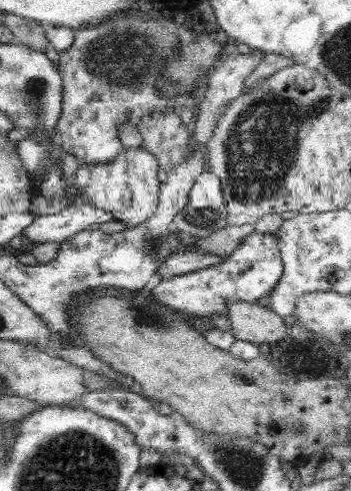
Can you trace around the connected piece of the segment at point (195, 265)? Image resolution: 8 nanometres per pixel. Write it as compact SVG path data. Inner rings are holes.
M181 252L169 256L162 265L159 272L164 276L176 276L186 273L193 273L194 271L201 271L223 263L228 260L229 255L217 254L197 254L196 252Z

